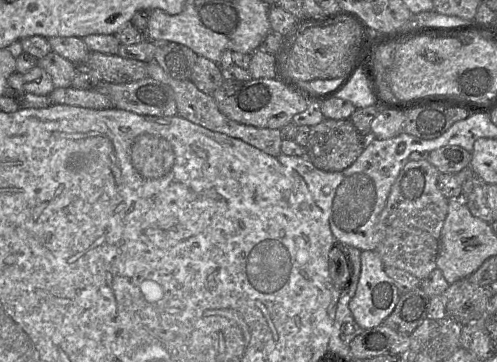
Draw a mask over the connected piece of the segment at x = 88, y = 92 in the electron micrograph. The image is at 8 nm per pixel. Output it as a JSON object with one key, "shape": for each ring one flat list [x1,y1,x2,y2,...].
{"shape":[[55,88,48,96,51,104,93,109,107,109,112,107,110,99,97,89]]}

